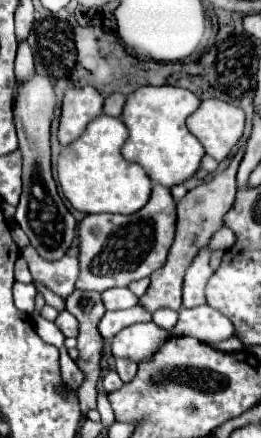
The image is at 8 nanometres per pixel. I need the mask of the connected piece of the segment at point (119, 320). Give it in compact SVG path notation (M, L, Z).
M136 304L134 308L128 310L118 310L118 312L106 312L98 324L98 332L104 340L112 340L112 336L116 336L116 332L120 332L122 328L126 328L128 324L134 322L150 322L152 314L142 308L140 304Z

